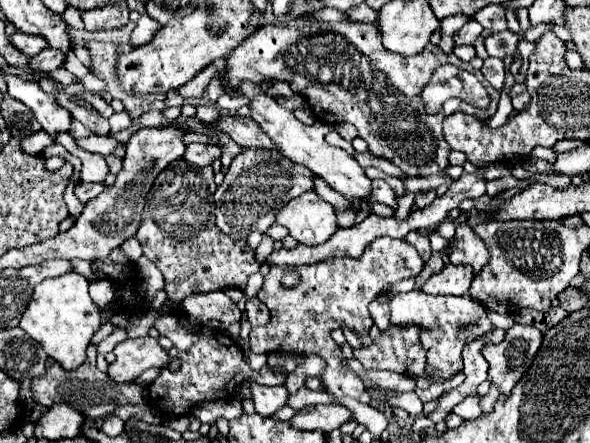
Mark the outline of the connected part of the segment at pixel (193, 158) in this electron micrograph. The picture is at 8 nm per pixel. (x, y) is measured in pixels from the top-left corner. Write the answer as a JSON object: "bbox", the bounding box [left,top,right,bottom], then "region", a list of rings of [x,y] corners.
{"bbox":[184,143,216,167],"region":[[[192,143],[192,145],[188,145],[184,159],[190,161],[190,163],[194,163],[194,165],[198,165],[198,167],[208,167],[208,165],[214,163],[214,157],[216,157],[216,149],[212,147],[212,155],[210,155],[212,159],[208,159],[208,149],[210,149],[210,145]]]}

